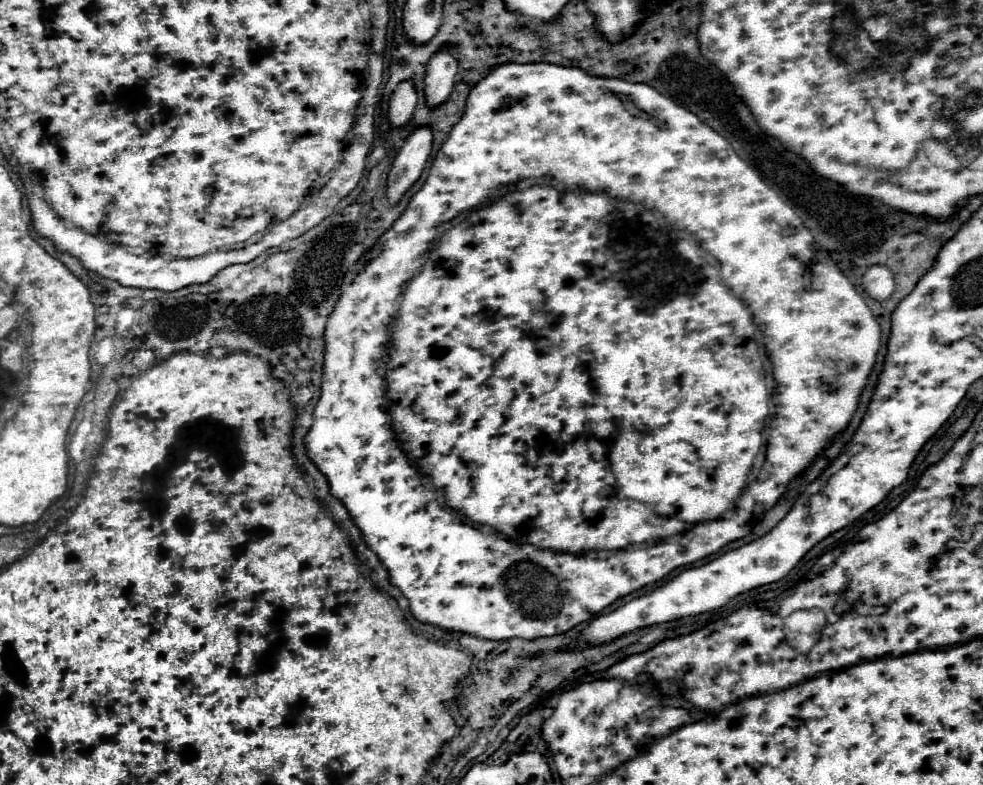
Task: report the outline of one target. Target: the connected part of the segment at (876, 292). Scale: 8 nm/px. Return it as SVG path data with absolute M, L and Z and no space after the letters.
M871 266L863 276L865 292L875 300L887 300L893 294L893 274L885 266Z

